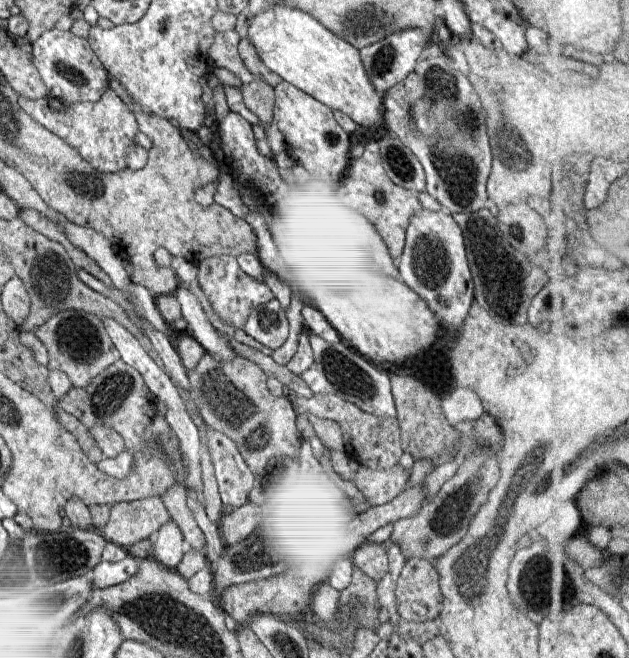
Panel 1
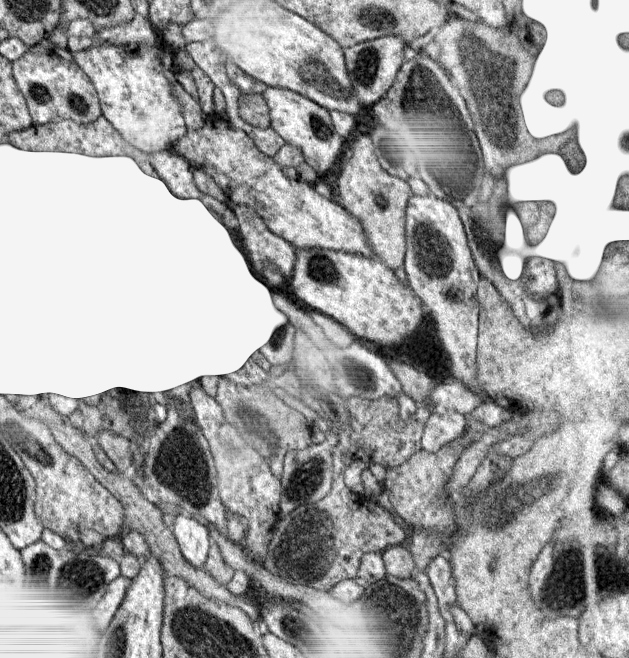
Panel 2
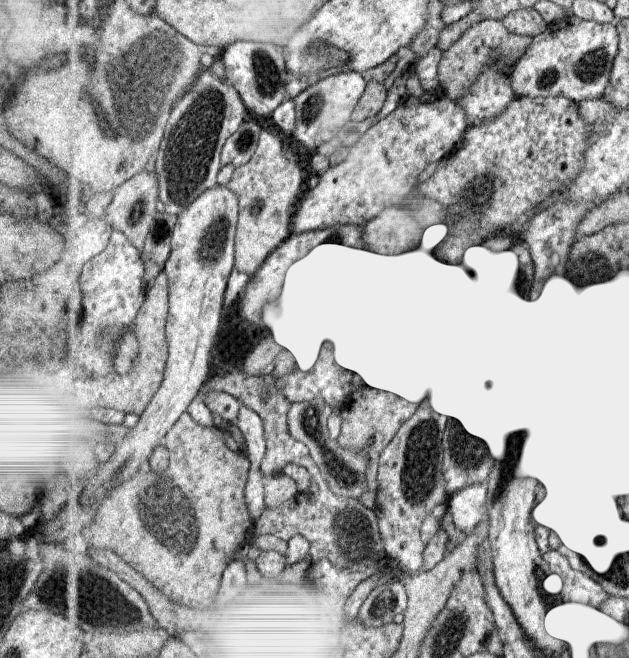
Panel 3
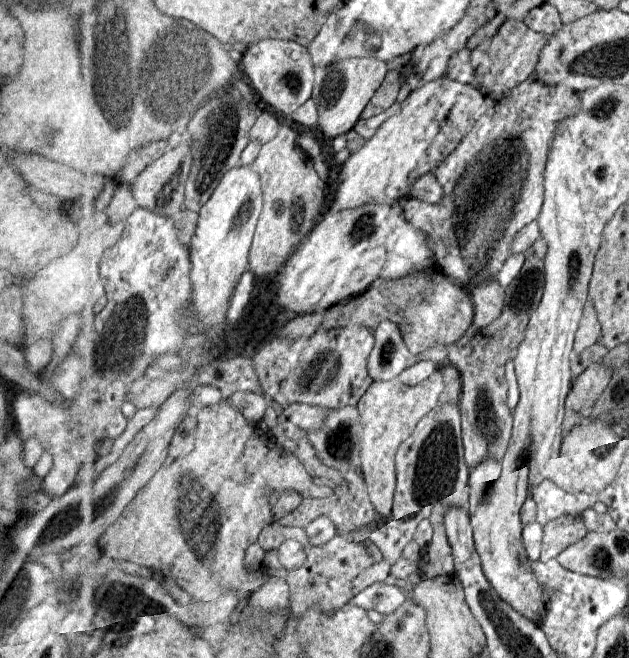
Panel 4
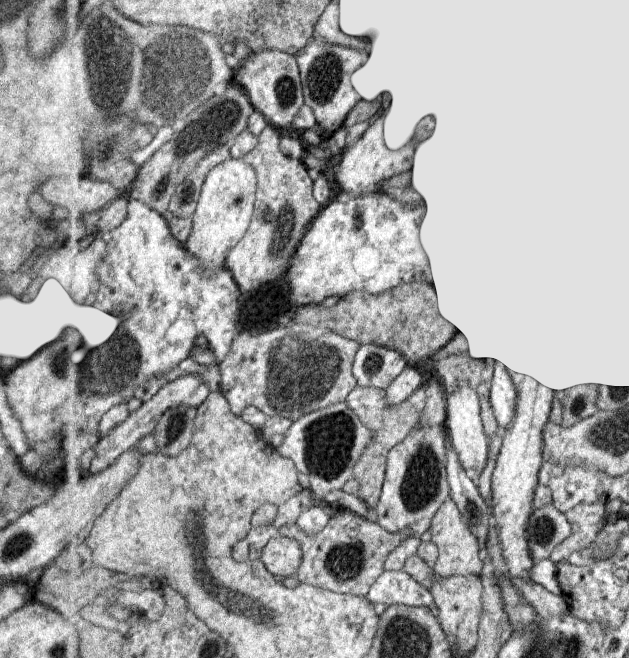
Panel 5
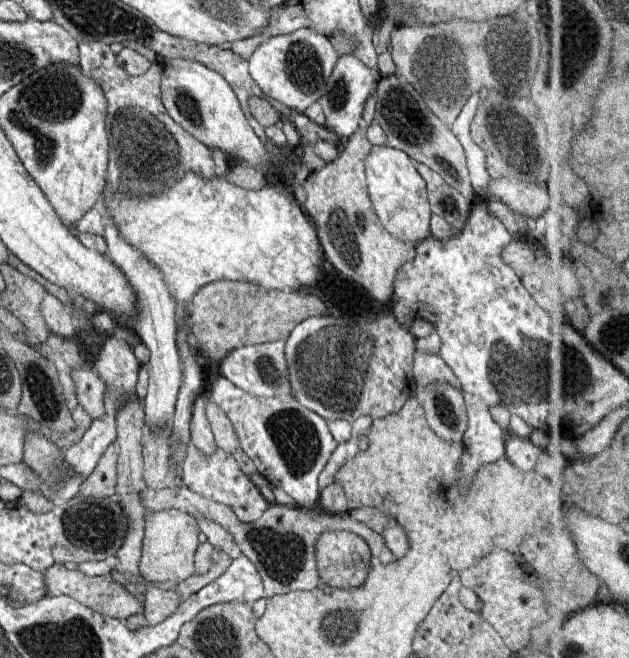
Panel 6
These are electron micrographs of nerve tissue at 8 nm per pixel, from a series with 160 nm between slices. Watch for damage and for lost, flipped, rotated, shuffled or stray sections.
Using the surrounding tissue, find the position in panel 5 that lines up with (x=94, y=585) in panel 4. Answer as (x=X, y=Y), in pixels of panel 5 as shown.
(x=79, y=590)

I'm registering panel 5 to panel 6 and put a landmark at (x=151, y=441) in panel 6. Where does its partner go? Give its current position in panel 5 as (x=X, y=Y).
(x=477, y=441)

